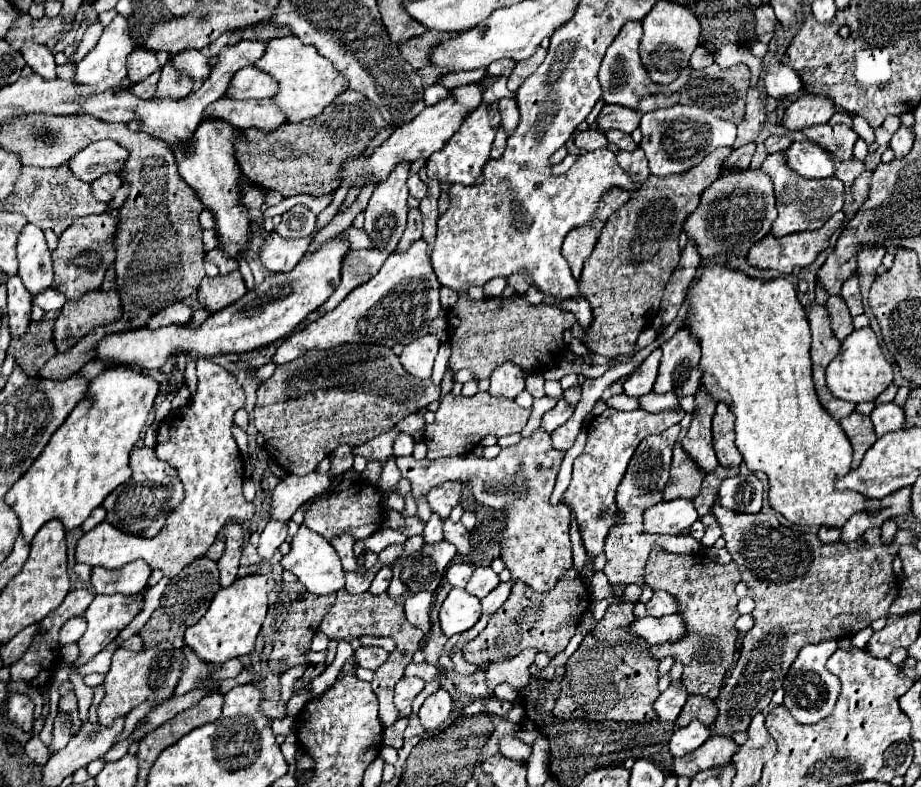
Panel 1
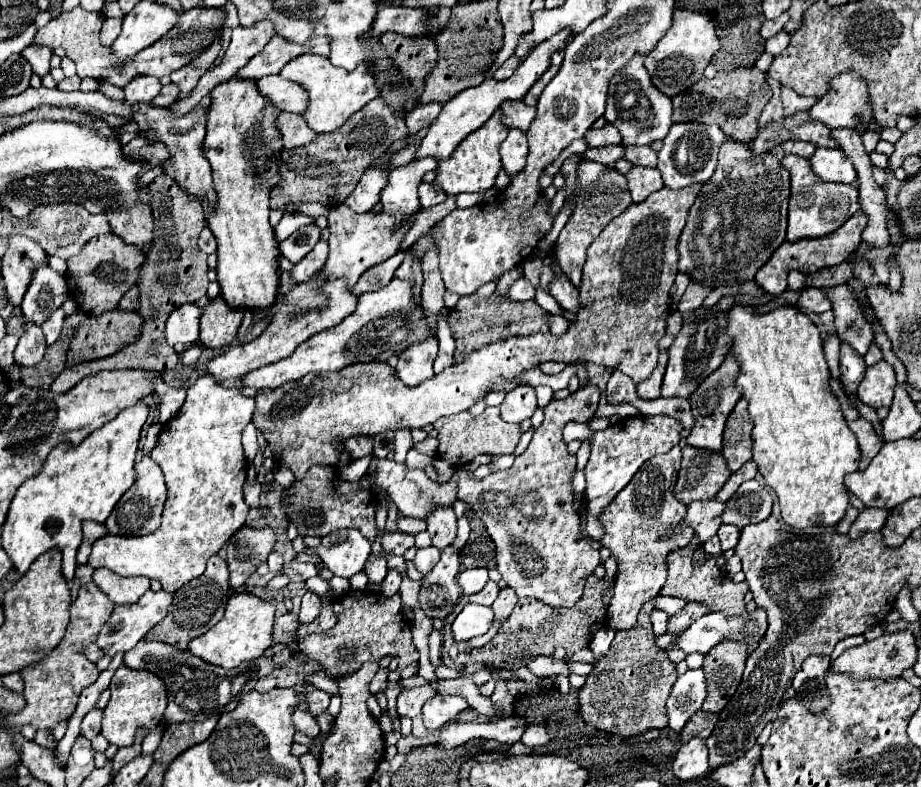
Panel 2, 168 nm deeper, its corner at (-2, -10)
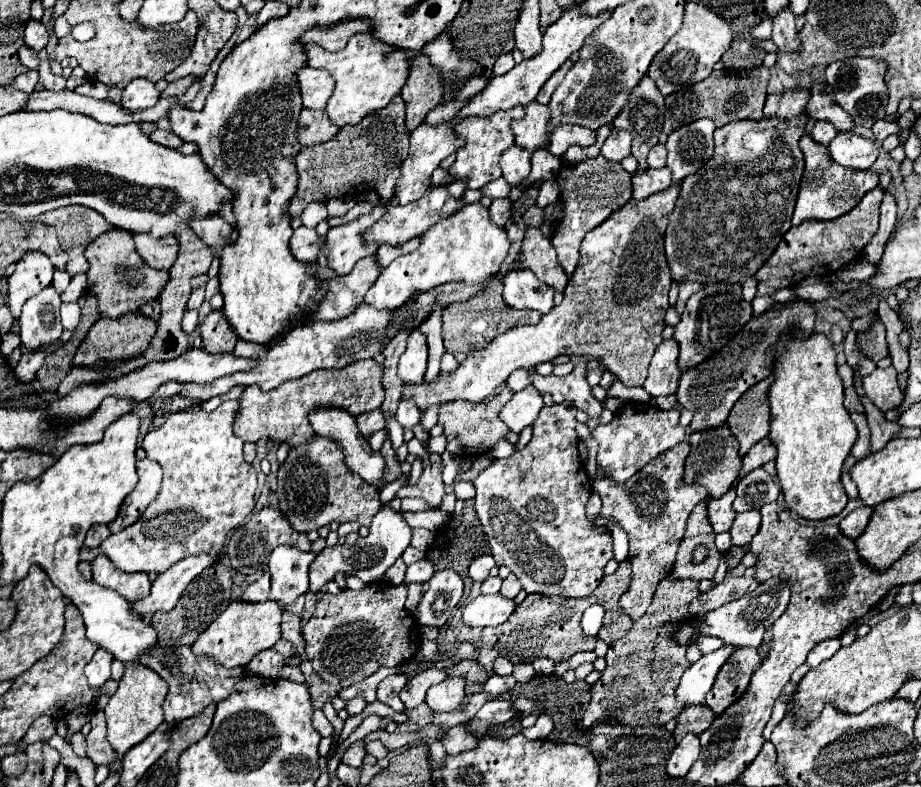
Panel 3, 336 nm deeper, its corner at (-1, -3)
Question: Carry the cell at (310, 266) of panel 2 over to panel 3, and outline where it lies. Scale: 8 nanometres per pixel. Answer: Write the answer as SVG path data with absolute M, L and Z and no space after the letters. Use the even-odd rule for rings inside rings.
M378 204L370 214L364 214L350 224L330 228L330 232L326 236L326 244L330 246L328 266L334 268L340 276L344 276L344 274L352 272L352 268L356 266L358 260L362 260L364 256L376 254L380 244L378 242L366 242L362 236L384 214L386 214L386 206Z

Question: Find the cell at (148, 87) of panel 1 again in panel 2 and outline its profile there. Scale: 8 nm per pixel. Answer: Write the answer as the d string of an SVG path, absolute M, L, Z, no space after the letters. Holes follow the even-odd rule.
M169 83L169 85L165 85L161 89L161 93L151 103L157 105L157 107L169 107L169 105L173 105L177 101L177 93L179 93L179 89L175 87L175 83Z

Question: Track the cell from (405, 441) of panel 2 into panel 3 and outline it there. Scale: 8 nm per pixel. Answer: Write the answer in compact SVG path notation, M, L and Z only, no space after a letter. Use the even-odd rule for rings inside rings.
M400 400L396 410L396 420L402 424L402 428L414 428L414 424L420 422L420 410L414 400Z

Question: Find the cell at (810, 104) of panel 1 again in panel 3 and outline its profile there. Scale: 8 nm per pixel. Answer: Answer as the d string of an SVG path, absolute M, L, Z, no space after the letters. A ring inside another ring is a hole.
M846 58L842 62L832 62L826 68L826 82L834 92L836 102L852 116L856 124L872 128L874 122L886 116L888 104L888 88L884 84L888 64L878 58Z

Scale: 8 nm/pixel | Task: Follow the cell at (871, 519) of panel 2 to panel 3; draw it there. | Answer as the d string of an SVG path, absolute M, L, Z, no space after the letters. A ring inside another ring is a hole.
M870 506L856 508L854 512L850 512L850 514L838 524L838 528L840 528L840 532L842 532L844 536L850 536L850 540L856 540L856 538L864 532L864 528L868 526L870 516L872 516L872 508L870 508Z

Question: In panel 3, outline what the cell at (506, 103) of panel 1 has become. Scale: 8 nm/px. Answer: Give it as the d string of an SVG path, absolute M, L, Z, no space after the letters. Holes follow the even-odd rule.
M514 144L514 148L508 148L504 152L504 156L500 158L500 168L510 186L522 186L522 182L528 178L530 156L532 156L530 152L526 152L524 148L518 148L516 144Z

